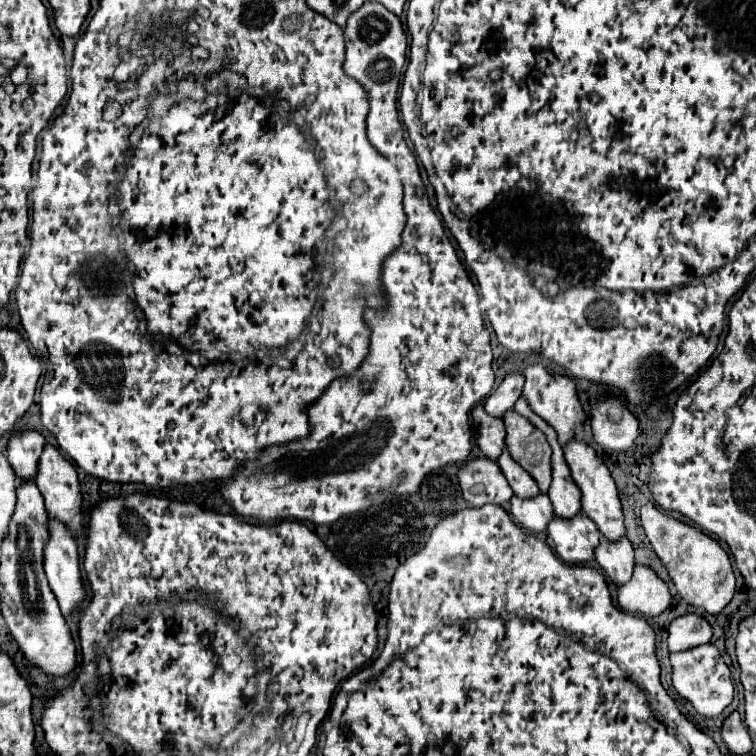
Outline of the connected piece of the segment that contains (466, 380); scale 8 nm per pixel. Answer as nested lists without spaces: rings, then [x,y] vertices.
[[[365,1],[361,9],[357,9],[345,29],[343,29],[343,35],[345,35],[345,63],[343,63],[343,69],[349,77],[353,77],[357,83],[363,85],[365,91],[369,91],[369,115],[367,115],[367,139],[369,143],[387,159],[395,161],[397,169],[399,169],[399,175],[401,175],[401,181],[403,181],[403,189],[405,189],[405,199],[403,199],[403,209],[405,209],[405,215],[407,215],[407,225],[403,229],[403,241],[401,245],[383,261],[383,273],[381,273],[381,287],[385,291],[385,305],[379,307],[379,309],[371,309],[371,307],[365,307],[365,313],[363,313],[363,319],[367,323],[367,327],[371,329],[371,343],[369,343],[369,353],[365,357],[365,365],[359,365],[359,369],[351,375],[341,375],[337,377],[325,391],[319,399],[315,399],[309,407],[307,407],[307,417],[309,417],[309,423],[311,423],[311,429],[309,429],[309,435],[307,439],[297,439],[297,441],[289,441],[289,443],[283,443],[283,445],[275,445],[275,447],[267,447],[259,457],[247,461],[243,467],[239,467],[239,471],[233,473],[233,477],[229,477],[227,481],[219,481],[219,493],[221,497],[237,511],[237,515],[241,517],[253,517],[253,519],[259,519],[259,521],[283,521],[283,519],[299,519],[299,521],[311,521],[313,525],[333,525],[337,523],[341,517],[347,517],[347,515],[357,515],[357,513],[363,513],[367,511],[369,507],[375,507],[375,505],[381,505],[385,501],[391,501],[395,497],[403,497],[403,495],[415,495],[419,493],[421,489],[421,483],[425,481],[427,475],[431,475],[431,471],[435,473],[437,469],[445,467],[445,465],[455,465],[455,463],[465,463],[471,455],[471,427],[469,427],[469,413],[471,409],[481,401],[485,399],[491,389],[493,389],[493,369],[491,369],[491,363],[493,363],[493,351],[491,351],[491,343],[489,343],[489,331],[485,329],[483,325],[483,315],[481,315],[481,309],[479,309],[479,297],[477,297],[477,291],[467,275],[467,271],[463,269],[451,241],[445,237],[445,229],[443,229],[443,223],[441,219],[437,217],[437,213],[433,211],[431,207],[431,201],[429,201],[429,195],[427,195],[427,189],[423,185],[423,179],[421,179],[421,173],[419,173],[419,167],[417,167],[417,161],[415,161],[415,155],[411,153],[411,149],[407,147],[405,139],[403,139],[403,129],[401,129],[401,123],[399,123],[399,113],[397,113],[397,89],[399,89],[399,77],[401,77],[401,69],[403,69],[403,63],[405,63],[405,49],[407,49],[407,35],[403,31],[403,25],[401,25],[401,19],[397,15],[393,15],[391,11],[387,11],[383,5],[377,5],[377,3],[371,3],[371,1]]]

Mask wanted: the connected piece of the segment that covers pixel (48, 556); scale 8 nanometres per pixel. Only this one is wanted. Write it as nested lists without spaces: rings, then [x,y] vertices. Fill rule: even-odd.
[[[49,519],[49,523],[51,523],[51,539],[49,539],[47,551],[45,551],[45,573],[47,573],[51,591],[59,601],[61,613],[65,617],[69,617],[85,601],[85,587],[83,587],[83,581],[81,581],[81,571],[79,571],[79,553],[77,553],[75,541],[67,535],[65,527],[61,523],[55,523],[53,519]]]

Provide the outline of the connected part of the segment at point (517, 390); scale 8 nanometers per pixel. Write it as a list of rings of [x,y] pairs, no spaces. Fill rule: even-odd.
[[[511,373],[505,377],[505,381],[487,397],[485,411],[491,417],[503,417],[509,409],[513,409],[515,401],[521,397],[525,377],[519,373]]]

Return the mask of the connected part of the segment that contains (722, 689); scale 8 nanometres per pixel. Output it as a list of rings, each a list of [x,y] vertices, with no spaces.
[[[707,643],[703,647],[695,647],[691,651],[683,653],[671,653],[671,665],[673,665],[673,687],[677,693],[687,699],[695,711],[707,719],[719,717],[725,707],[733,701],[733,683],[731,683],[731,671],[721,659],[715,645]]]

